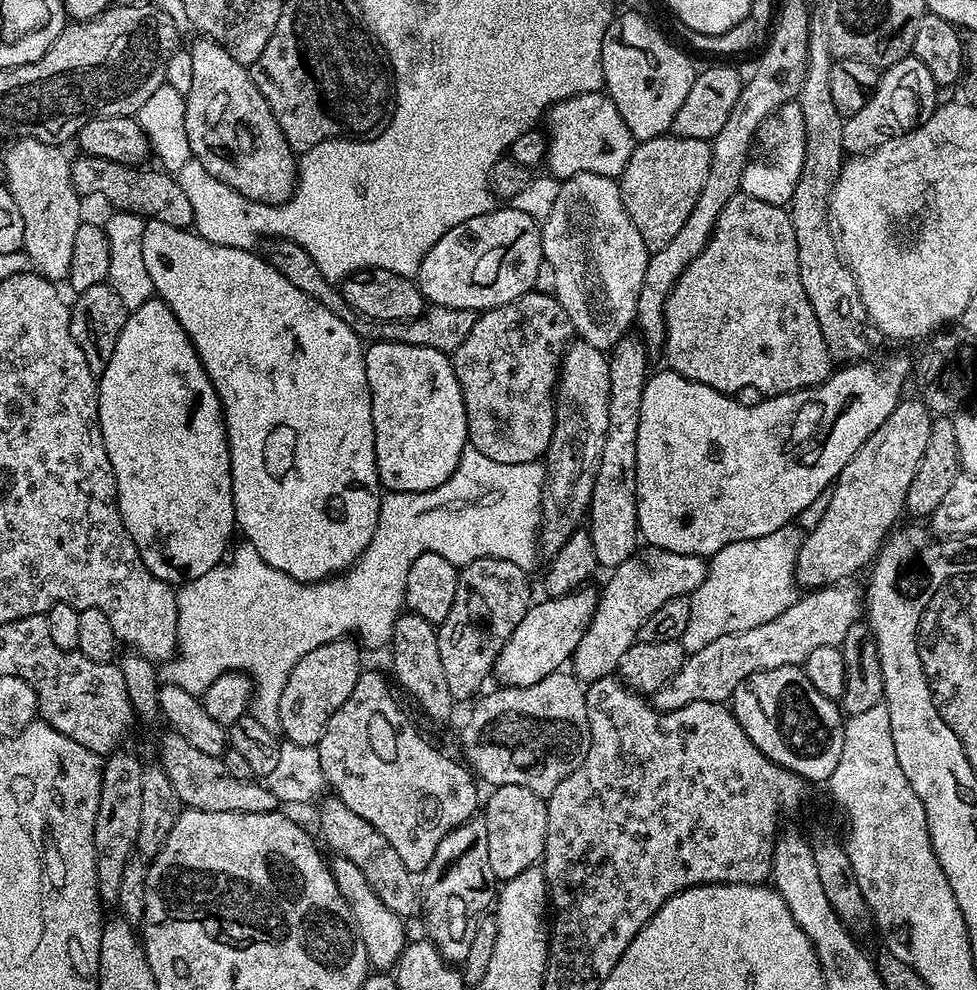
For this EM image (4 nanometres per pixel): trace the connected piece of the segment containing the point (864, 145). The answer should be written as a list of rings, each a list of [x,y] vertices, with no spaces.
[[[909,54],[898,62],[890,70],[890,74],[881,75],[880,83],[877,84],[875,92],[868,97],[868,101],[858,110],[858,114],[847,117],[844,121],[844,150],[848,154],[863,154],[872,151],[873,148],[881,148],[884,145],[885,137],[880,136],[880,128],[889,128],[889,133],[896,134],[901,131],[900,120],[896,117],[896,100],[892,97],[892,91],[899,86],[904,80],[904,84],[913,92],[914,95],[920,96],[920,104],[927,110],[937,107],[936,92],[938,85],[934,78],[930,78],[930,70],[918,62],[918,58]]]

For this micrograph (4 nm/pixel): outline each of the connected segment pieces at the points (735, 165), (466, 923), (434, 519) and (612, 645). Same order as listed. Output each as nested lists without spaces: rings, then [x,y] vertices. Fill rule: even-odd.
[[[788,4],[784,9],[779,9],[778,19],[774,24],[776,37],[768,44],[768,49],[760,56],[760,65],[752,76],[752,81],[747,81],[746,86],[741,87],[740,97],[732,111],[733,119],[718,130],[718,134],[710,142],[712,145],[712,157],[710,158],[710,174],[706,174],[706,186],[702,186],[702,194],[698,194],[698,202],[694,202],[694,210],[690,210],[690,218],[682,225],[682,230],[662,246],[662,250],[651,253],[646,266],[646,278],[642,282],[642,290],[638,294],[638,306],[636,307],[635,327],[638,335],[645,345],[652,350],[663,349],[664,346],[664,303],[672,287],[676,285],[676,279],[702,254],[702,250],[708,244],[712,231],[716,228],[718,214],[722,214],[722,206],[730,202],[740,191],[742,174],[746,170],[746,162],[754,147],[756,128],[778,106],[782,106],[788,100],[796,100],[802,90],[802,82],[806,78],[806,66],[808,65],[808,16],[800,4]]]
[[[480,814],[450,830],[450,834],[438,842],[438,850],[434,850],[430,866],[419,873],[418,908],[422,916],[424,912],[424,928],[428,931],[425,933],[449,964],[463,965],[466,954],[470,954],[474,930],[478,930],[478,922],[493,907],[496,883],[494,870],[490,870],[486,822]]]
[[[468,446],[460,456],[454,474],[450,474],[442,486],[429,492],[389,491],[381,499],[378,526],[374,530],[374,538],[370,538],[370,546],[366,546],[355,564],[343,574],[327,580],[315,580],[313,584],[303,584],[290,578],[290,574],[282,574],[282,570],[274,570],[274,566],[262,562],[262,554],[258,554],[252,544],[233,543],[214,570],[202,574],[202,578],[179,585],[176,592],[178,658],[163,665],[163,679],[182,690],[203,694],[210,682],[222,674],[243,672],[253,686],[250,715],[262,722],[266,730],[279,733],[278,702],[282,702],[286,678],[290,678],[290,670],[294,670],[296,663],[306,658],[310,650],[318,650],[318,646],[331,640],[345,639],[349,634],[365,649],[391,645],[394,622],[404,608],[406,574],[410,574],[410,566],[414,566],[414,558],[418,558],[418,554],[437,552],[446,558],[446,562],[457,566],[493,556],[514,562],[514,566],[519,568],[531,569],[531,564],[538,560],[538,533],[542,519],[540,499],[545,495],[546,468],[543,463],[494,462],[477,448]]]
[[[641,547],[626,562],[611,569],[608,581],[598,592],[596,609],[587,630],[578,642],[576,652],[570,661],[571,671],[577,680],[591,682],[603,676],[613,675],[619,669],[622,654],[630,650],[640,635],[642,622],[670,598],[688,596],[702,584],[708,573],[703,556],[674,554],[670,550]]]

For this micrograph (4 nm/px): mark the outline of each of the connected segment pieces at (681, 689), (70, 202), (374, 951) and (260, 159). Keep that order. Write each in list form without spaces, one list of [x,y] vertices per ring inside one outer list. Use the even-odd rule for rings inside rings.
[[[837,582],[823,588],[803,593],[778,618],[762,622],[750,630],[738,634],[722,634],[710,646],[691,653],[685,659],[682,670],[666,682],[657,692],[651,693],[650,703],[659,712],[673,712],[690,702],[731,701],[732,692],[750,674],[762,670],[774,670],[778,666],[803,665],[805,660],[818,650],[818,646],[840,648],[846,632],[862,616],[862,592],[851,588],[851,583]]]
[[[16,138],[4,152],[4,176],[8,193],[14,198],[14,206],[18,206],[18,214],[22,214],[24,242],[22,252],[32,259],[31,267],[41,276],[53,282],[67,281],[70,270],[70,254],[74,254],[74,234],[78,234],[82,223],[80,203],[82,197],[72,184],[72,165],[69,157],[64,157],[59,147],[46,142],[36,142],[34,138],[25,140]]]
[[[333,855],[330,867],[334,882],[338,886],[338,894],[346,898],[346,906],[350,906],[356,933],[362,938],[362,946],[366,946],[369,965],[376,970],[395,969],[406,943],[405,921],[398,914],[394,914],[394,910],[390,910],[390,906],[386,906],[386,902],[382,902],[378,894],[374,894],[370,882],[366,882],[366,874],[362,874],[362,870],[358,870],[358,866],[350,862],[350,858]]]
[[[196,38],[190,46],[193,56],[194,78],[186,95],[185,126],[195,163],[200,163],[205,173],[218,182],[238,190],[251,200],[263,204],[284,204],[298,188],[298,156],[286,142],[283,130],[278,126],[262,90],[254,86],[251,71],[245,65],[230,58],[230,54],[218,42]]]

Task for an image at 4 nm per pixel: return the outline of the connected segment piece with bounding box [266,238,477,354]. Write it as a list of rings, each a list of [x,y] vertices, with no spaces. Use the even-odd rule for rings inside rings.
[[[275,238],[269,239],[267,244],[266,259],[268,263],[273,264],[291,284],[298,286],[298,290],[302,290],[307,296],[313,296],[319,304],[326,306],[334,314],[338,314],[338,318],[342,318],[342,322],[346,322],[356,331],[356,335],[365,341],[395,340],[397,344],[426,346],[439,352],[451,354],[455,352],[458,346],[462,346],[462,342],[466,342],[466,334],[470,334],[470,330],[474,330],[477,313],[471,308],[438,308],[432,306],[425,311],[423,316],[413,320],[395,320],[389,324],[368,320],[366,317],[358,315],[349,306],[346,298],[340,293],[339,287],[325,279],[322,272],[318,270],[316,263],[310,258],[310,254],[306,254],[306,250],[302,250],[302,246],[298,246],[292,240],[277,240]]]

